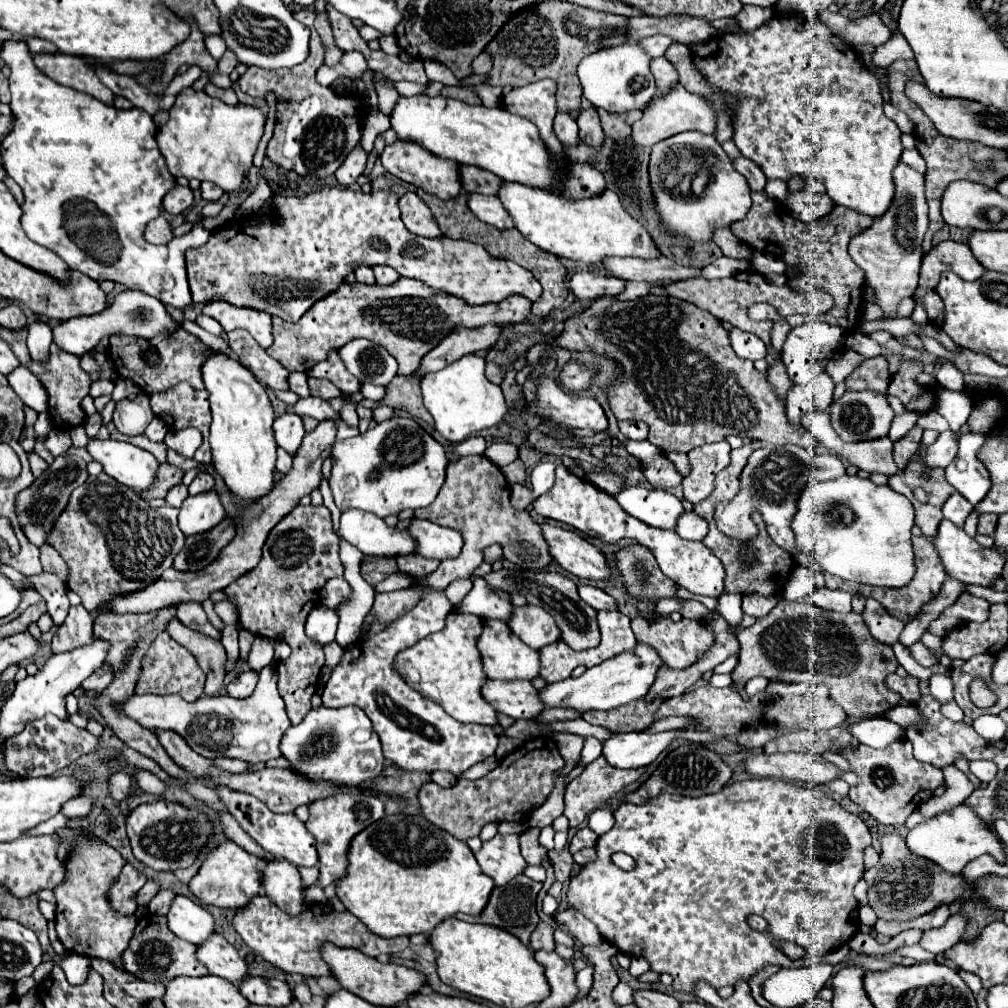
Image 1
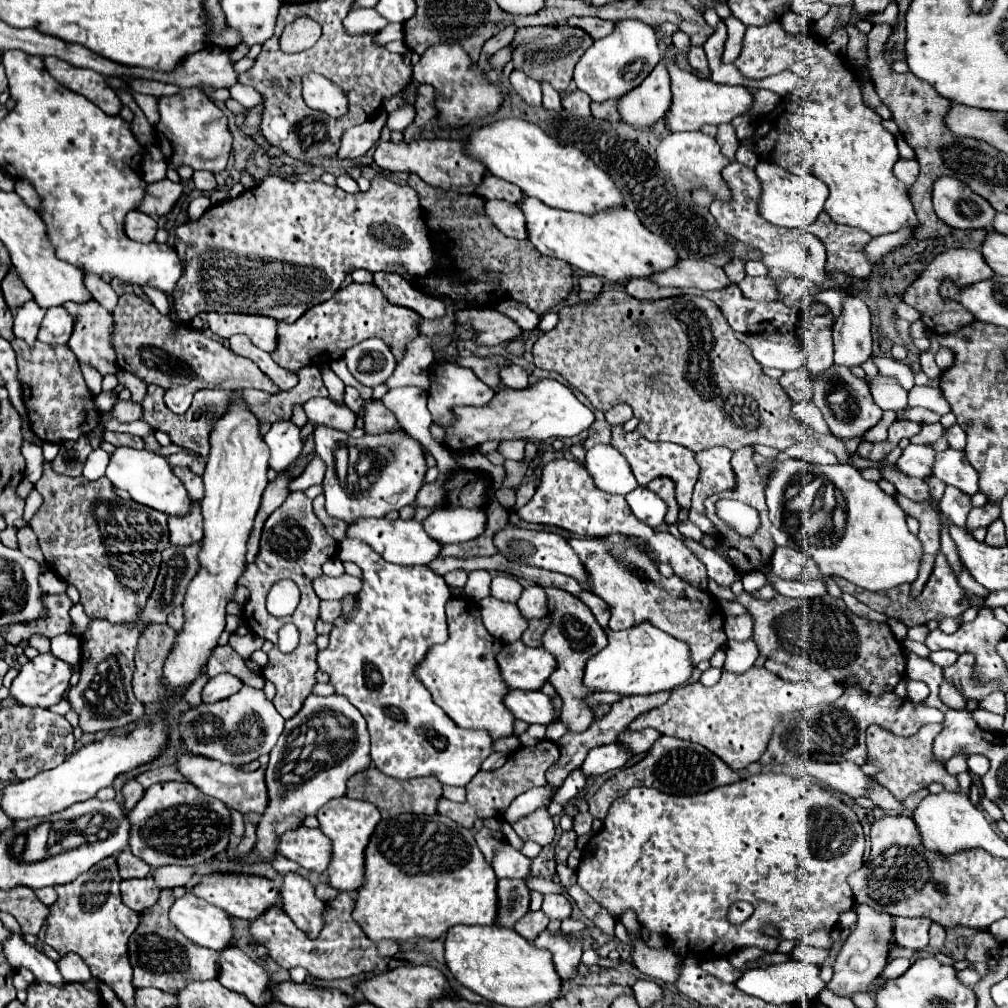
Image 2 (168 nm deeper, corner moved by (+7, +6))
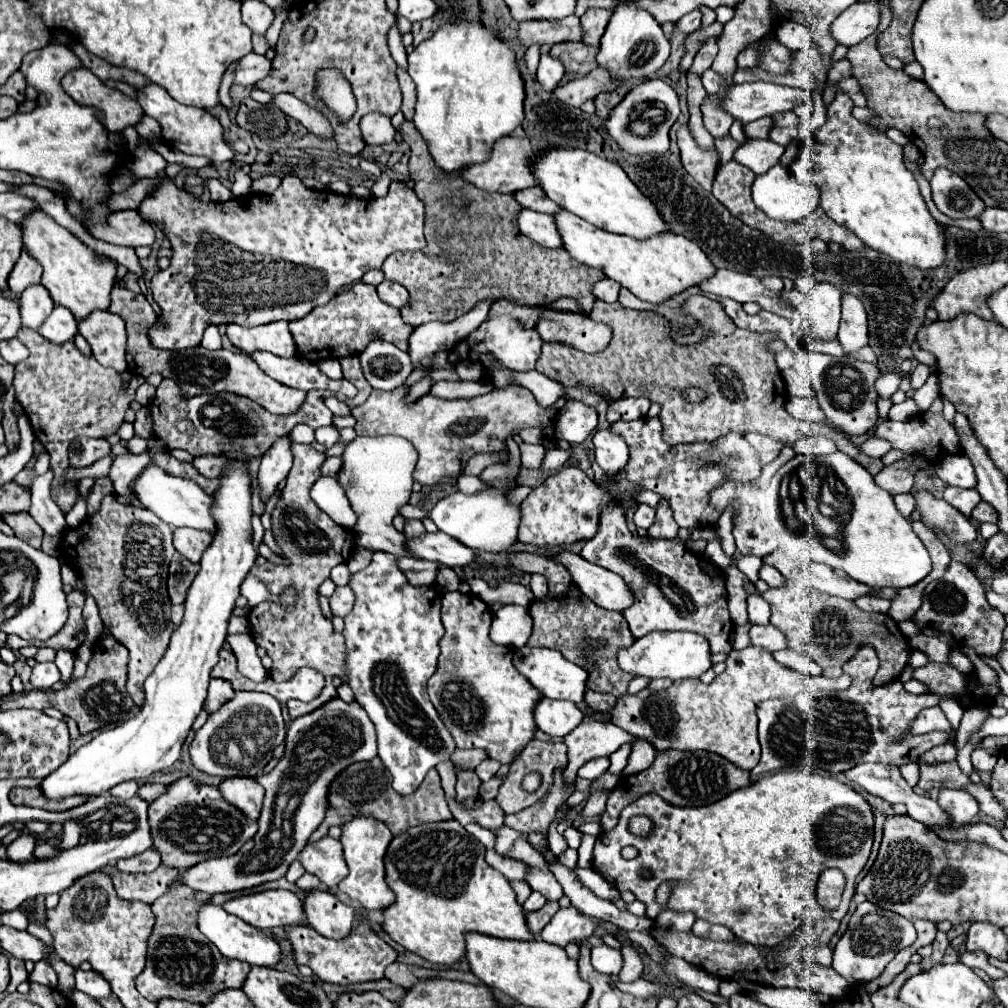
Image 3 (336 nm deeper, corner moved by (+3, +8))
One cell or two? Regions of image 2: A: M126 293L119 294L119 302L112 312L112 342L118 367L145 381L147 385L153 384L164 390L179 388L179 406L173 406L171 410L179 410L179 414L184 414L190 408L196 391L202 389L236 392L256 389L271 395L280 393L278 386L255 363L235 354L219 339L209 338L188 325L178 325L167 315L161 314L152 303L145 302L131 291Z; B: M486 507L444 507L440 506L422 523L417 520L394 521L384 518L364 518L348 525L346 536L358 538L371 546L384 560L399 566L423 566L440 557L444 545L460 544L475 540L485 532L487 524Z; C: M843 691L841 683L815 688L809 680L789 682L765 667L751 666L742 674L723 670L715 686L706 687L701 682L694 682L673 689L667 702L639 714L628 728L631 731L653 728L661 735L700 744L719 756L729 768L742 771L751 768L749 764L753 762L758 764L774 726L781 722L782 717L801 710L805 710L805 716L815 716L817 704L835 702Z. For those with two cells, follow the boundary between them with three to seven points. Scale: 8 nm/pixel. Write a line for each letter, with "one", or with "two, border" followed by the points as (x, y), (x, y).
A: one
B: two, border (422, 523), (422, 527), (443, 545)
C: one

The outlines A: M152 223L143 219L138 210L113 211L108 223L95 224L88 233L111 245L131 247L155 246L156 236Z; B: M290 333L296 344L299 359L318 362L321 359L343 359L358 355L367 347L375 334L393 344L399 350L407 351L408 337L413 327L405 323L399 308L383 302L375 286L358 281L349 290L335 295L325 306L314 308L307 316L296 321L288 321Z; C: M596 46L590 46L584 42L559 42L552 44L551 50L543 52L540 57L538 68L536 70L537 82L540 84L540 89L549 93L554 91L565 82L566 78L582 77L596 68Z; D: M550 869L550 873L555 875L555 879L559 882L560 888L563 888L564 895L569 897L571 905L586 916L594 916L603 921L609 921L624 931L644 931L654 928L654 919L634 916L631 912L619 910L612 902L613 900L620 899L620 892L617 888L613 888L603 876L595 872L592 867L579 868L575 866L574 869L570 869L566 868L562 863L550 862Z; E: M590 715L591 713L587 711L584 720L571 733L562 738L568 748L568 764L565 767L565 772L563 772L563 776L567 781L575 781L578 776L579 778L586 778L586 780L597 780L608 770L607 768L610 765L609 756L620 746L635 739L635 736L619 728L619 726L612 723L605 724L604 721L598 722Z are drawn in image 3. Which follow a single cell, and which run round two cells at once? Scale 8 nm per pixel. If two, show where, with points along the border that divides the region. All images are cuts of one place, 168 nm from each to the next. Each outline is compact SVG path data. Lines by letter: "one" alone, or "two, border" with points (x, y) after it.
A: one
B: one
C: two, border (547, 53), (559, 60), (566, 77)
D: two, border (572, 869), (582, 884), (602, 899), (611, 902)
E: two, border (608, 757), (600, 755), (585, 761), (576, 771), (576, 776)

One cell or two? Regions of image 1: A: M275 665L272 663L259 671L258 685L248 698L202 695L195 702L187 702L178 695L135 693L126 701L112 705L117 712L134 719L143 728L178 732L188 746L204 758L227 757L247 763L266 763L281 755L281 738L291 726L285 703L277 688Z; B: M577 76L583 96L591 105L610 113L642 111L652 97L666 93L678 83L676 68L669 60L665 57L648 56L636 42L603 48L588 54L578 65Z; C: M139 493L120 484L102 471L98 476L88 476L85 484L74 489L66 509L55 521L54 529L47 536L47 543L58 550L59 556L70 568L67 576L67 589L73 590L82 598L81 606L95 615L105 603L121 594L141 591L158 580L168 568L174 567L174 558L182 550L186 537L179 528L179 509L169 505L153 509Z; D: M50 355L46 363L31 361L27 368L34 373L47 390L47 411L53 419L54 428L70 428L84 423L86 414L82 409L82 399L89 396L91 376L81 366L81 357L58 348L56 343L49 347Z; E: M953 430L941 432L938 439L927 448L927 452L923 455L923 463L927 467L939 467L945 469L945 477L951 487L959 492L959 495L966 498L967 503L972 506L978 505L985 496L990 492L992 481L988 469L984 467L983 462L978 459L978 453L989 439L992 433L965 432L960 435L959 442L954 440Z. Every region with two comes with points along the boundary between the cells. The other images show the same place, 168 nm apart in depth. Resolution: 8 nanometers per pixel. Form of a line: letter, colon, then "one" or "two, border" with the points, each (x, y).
A: one
B: two, border (651, 57), (648, 67), (654, 79), (657, 93)
C: one
D: one
E: two, border (959, 442), (955, 456), (945, 468)

